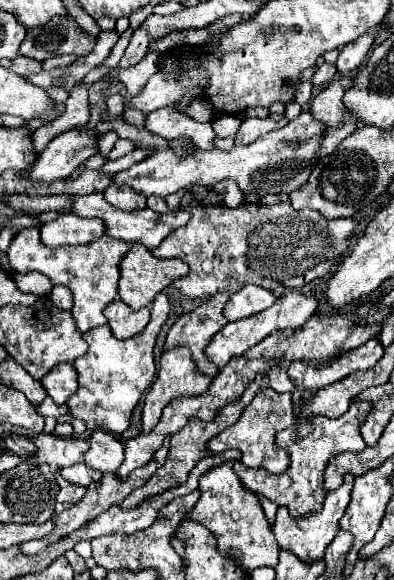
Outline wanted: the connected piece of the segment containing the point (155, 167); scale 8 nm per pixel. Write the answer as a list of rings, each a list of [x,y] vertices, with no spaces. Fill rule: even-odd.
[[[302,111],[298,119],[292,119],[286,127],[258,137],[250,145],[236,145],[230,151],[220,151],[220,149],[194,151],[192,155],[186,157],[170,149],[156,151],[154,155],[150,155],[150,159],[144,159],[142,163],[136,163],[130,169],[120,171],[112,183],[126,183],[136,191],[142,191],[146,197],[148,195],[166,197],[196,183],[214,185],[216,181],[230,177],[240,185],[242,193],[250,193],[250,191],[258,191],[260,195],[290,193],[308,181],[322,139],[324,139],[322,123],[314,123],[314,119],[310,119],[310,113]],[[290,143],[296,143],[296,147],[292,147]]]

